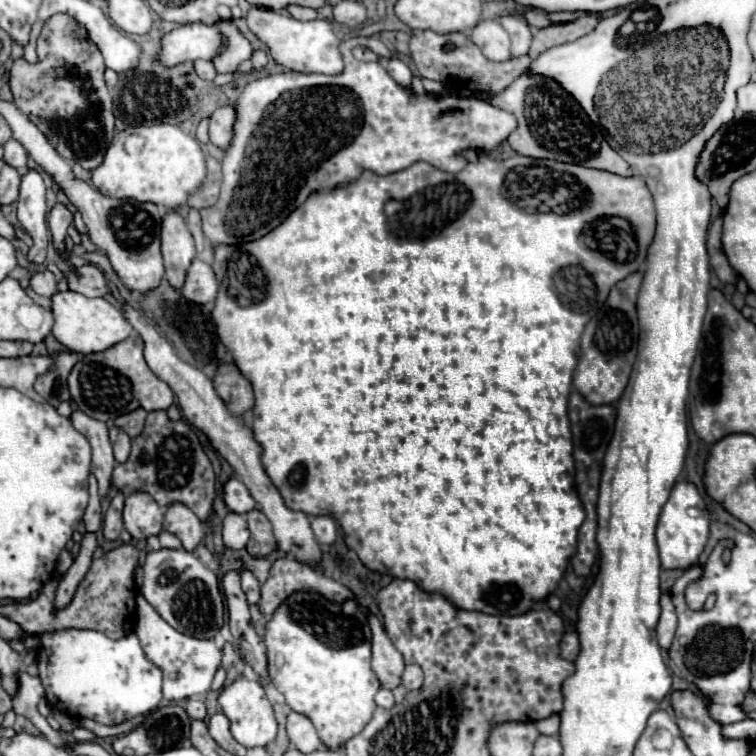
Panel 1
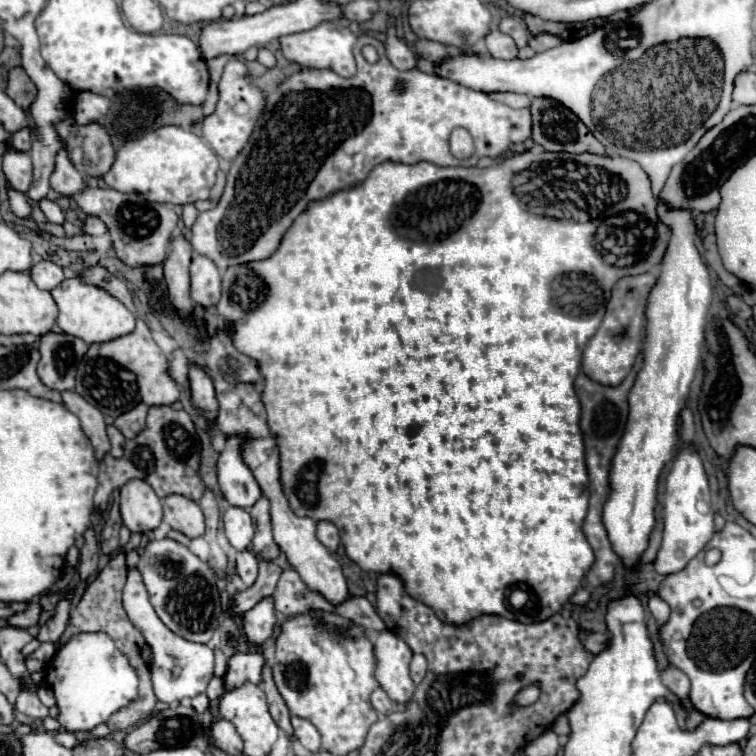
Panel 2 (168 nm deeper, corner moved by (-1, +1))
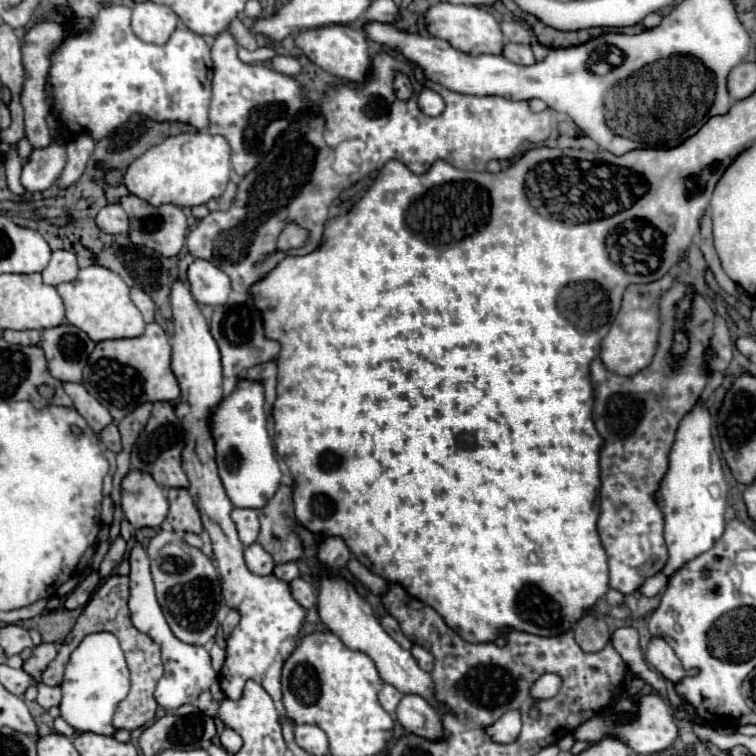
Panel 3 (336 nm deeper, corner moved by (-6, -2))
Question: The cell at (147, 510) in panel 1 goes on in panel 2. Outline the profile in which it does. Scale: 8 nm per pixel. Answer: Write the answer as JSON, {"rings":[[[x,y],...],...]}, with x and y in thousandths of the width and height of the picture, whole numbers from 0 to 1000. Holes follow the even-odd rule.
{"rings":[[[172,635],[159,648],[159,680],[172,704],[198,704],[214,690],[214,661],[190,635]]]}

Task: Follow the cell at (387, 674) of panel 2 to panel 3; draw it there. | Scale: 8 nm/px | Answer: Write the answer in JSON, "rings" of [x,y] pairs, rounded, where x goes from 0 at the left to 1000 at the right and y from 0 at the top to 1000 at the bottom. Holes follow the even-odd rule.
{"rings":[[[536,919],[525,935],[525,954],[536,970],[546,970],[570,980],[586,975],[586,959],[581,943],[554,919]]]}

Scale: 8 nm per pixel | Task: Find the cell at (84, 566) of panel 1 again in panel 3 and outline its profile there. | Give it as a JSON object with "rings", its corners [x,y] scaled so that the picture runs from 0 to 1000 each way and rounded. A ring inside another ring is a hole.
{"rings":[[[54,851],[52,856],[44,858],[44,866],[30,877],[28,885],[30,885],[36,893],[41,893],[49,903],[54,903],[54,893],[57,893],[57,888],[62,885],[62,880],[73,872],[73,866],[75,866],[73,853],[67,853],[67,851]]]}

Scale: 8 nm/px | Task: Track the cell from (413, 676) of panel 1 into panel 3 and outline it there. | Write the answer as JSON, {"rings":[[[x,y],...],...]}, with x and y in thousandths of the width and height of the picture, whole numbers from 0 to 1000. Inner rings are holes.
{"rings":[[[546,853],[546,858],[544,858],[544,866],[552,872],[552,877],[554,877],[554,882],[560,882],[560,888],[565,888],[565,890],[570,890],[573,888],[573,866],[565,861],[565,858],[560,858],[560,856],[554,856],[554,853]]]}

